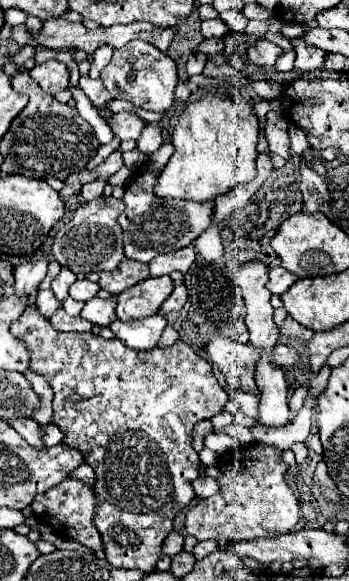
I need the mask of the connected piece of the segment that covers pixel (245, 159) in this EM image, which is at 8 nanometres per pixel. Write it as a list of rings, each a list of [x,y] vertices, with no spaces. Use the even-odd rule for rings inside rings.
[[[213,92],[187,104],[171,134],[175,152],[157,178],[155,194],[161,198],[205,202],[231,192],[241,182],[253,180],[257,174],[255,160],[259,130],[259,118],[253,104],[247,100],[235,100],[229,94]]]

